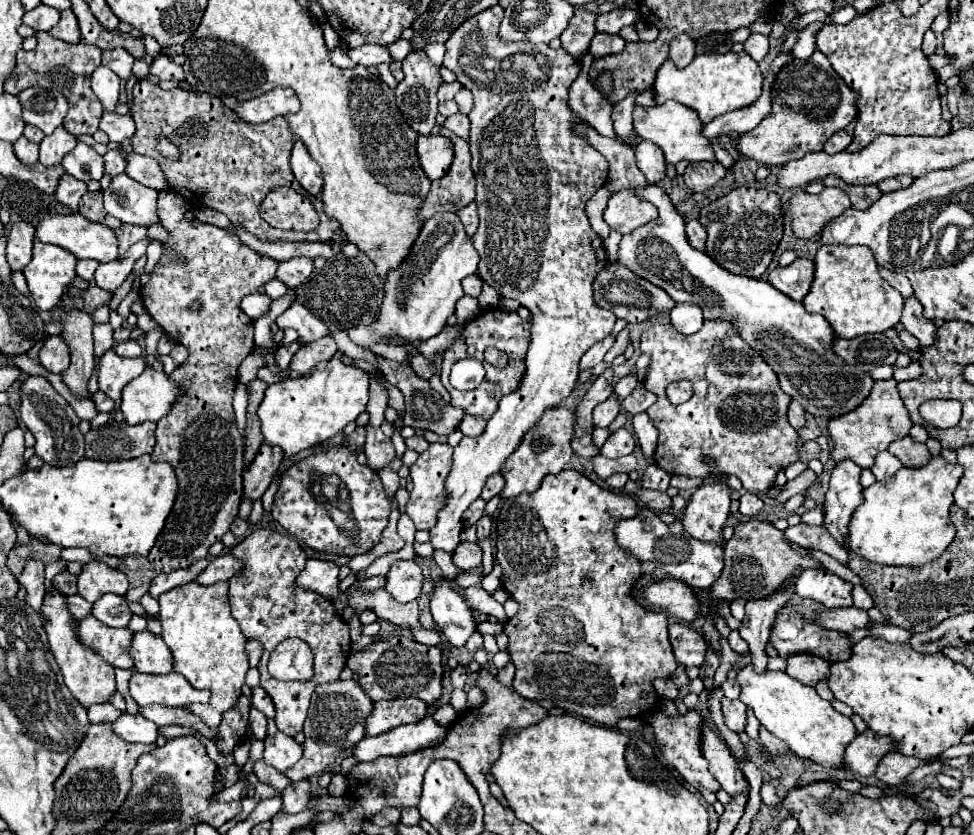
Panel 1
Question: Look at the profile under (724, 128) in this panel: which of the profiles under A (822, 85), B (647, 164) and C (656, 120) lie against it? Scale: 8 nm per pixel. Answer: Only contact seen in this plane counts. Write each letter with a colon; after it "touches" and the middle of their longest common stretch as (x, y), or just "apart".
A: touches (770, 99)
B: apart
C: touches (704, 136)

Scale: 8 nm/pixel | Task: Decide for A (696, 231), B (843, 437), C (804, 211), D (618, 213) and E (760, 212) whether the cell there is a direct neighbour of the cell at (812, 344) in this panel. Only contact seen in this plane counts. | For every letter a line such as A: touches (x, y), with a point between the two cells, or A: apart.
A: touches (689, 241)
B: touches (856, 406)
C: apart
D: touches (646, 201)
E: touches (727, 268)

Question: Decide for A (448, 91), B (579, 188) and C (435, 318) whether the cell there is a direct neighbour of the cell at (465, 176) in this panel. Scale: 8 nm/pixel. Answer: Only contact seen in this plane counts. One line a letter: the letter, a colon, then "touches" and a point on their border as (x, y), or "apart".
A: apart
B: touches (472, 170)
C: touches (438, 212)

